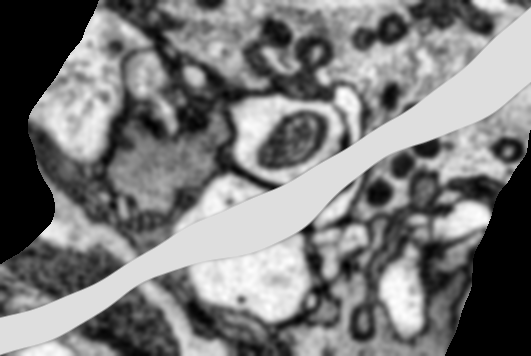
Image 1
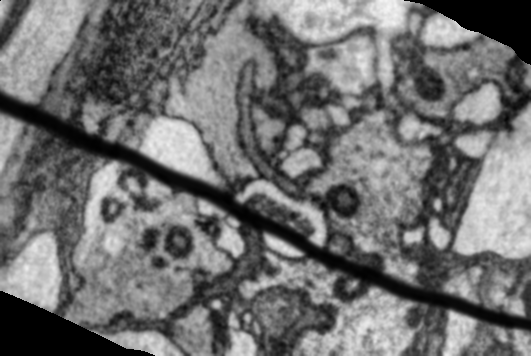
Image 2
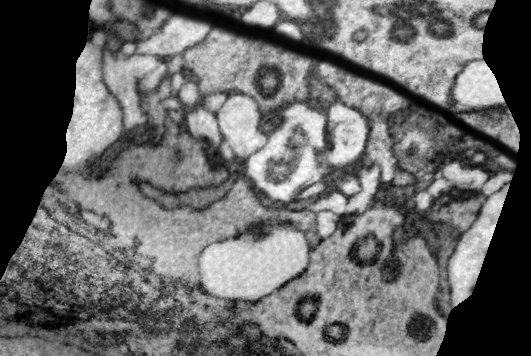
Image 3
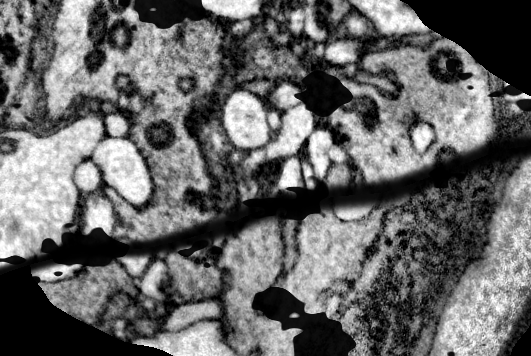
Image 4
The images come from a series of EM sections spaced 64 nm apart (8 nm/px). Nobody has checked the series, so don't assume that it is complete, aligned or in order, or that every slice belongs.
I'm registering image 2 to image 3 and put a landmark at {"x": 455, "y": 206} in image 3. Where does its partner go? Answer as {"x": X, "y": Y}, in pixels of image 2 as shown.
{"x": 208, "y": 338}

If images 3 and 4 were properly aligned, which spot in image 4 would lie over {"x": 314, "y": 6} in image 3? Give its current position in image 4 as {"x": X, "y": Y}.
{"x": 86, "y": 123}

